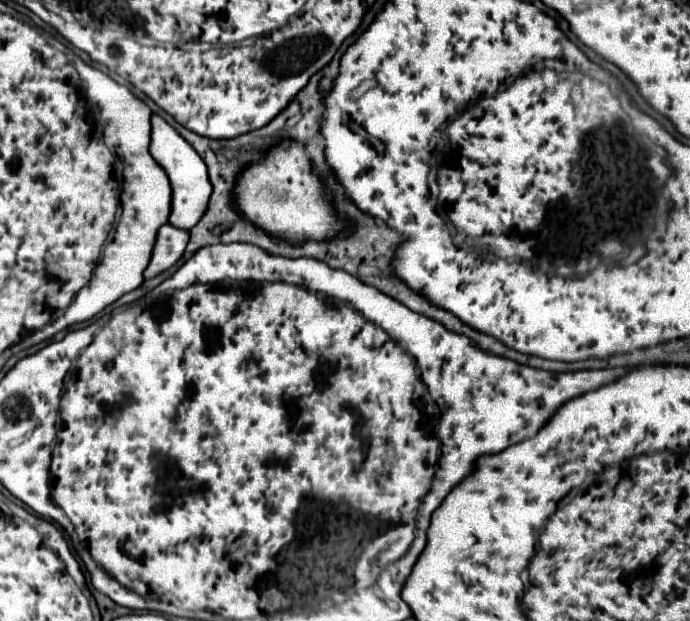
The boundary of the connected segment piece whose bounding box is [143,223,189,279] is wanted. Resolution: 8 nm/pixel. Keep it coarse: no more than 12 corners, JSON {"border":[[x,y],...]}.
{"border":[[165,223],[143,277],[171,269],[187,247],[187,231]]}

